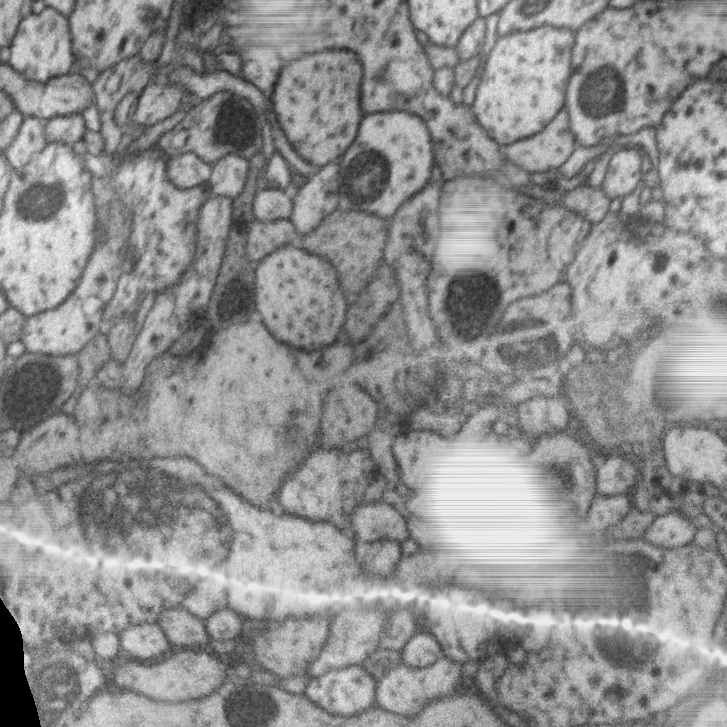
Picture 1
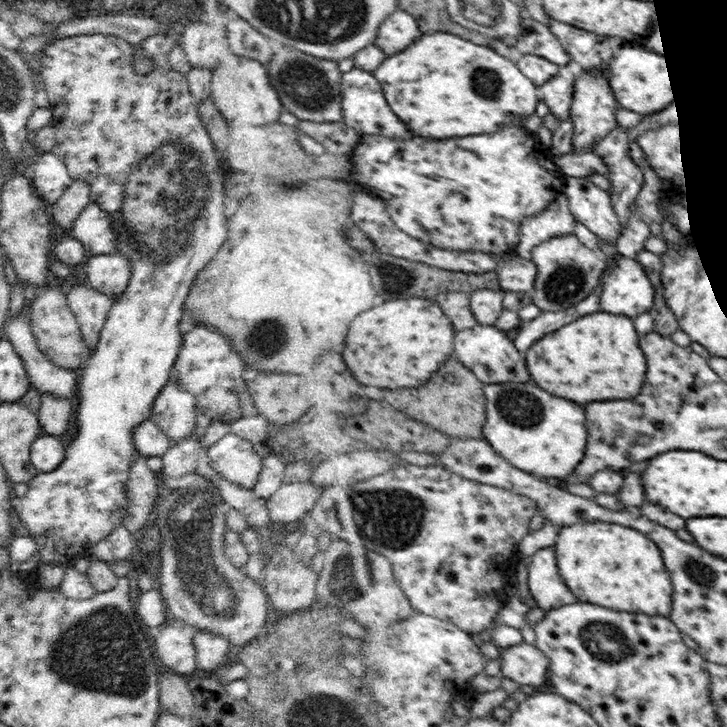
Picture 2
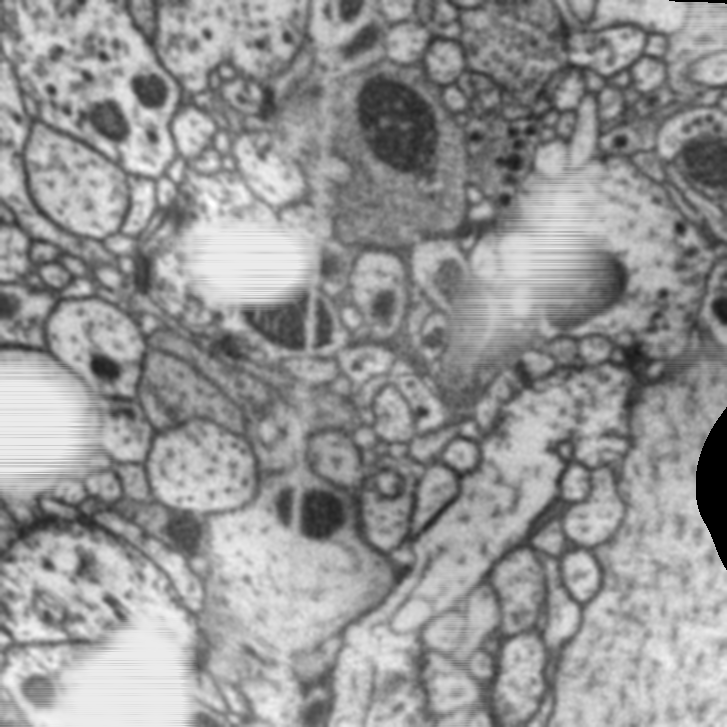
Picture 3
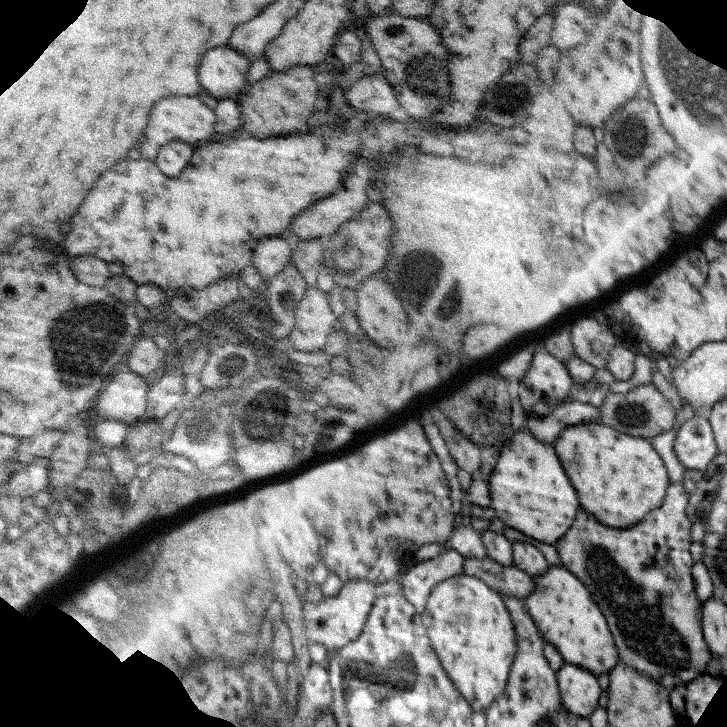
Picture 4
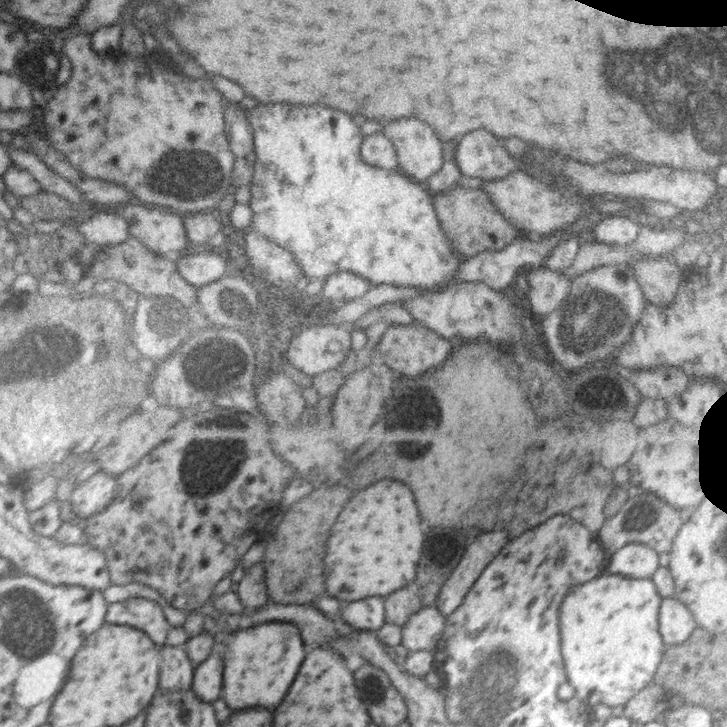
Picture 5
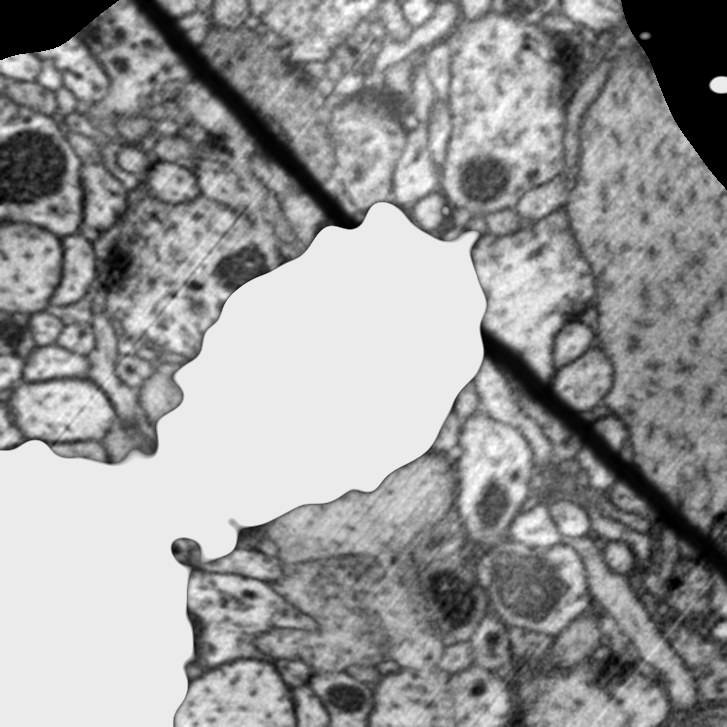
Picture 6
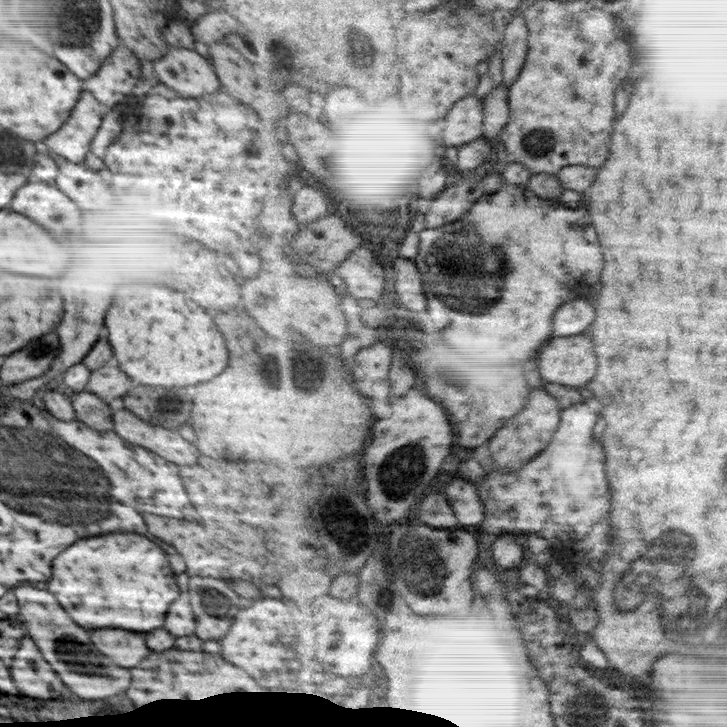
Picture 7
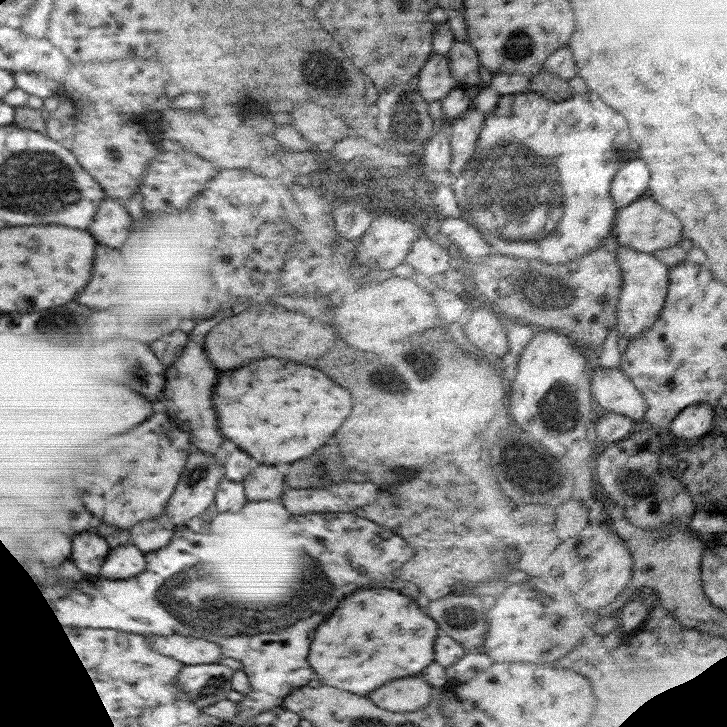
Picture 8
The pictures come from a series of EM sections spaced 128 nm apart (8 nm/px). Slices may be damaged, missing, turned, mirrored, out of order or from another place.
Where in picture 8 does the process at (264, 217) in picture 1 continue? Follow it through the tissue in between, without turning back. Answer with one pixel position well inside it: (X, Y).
(271, 515)

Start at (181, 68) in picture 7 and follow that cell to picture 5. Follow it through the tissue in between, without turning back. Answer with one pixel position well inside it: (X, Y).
(95, 494)

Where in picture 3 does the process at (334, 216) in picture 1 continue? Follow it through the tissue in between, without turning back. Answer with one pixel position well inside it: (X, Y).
(170, 389)

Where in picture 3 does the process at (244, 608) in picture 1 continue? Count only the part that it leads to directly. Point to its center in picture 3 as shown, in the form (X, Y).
(447, 634)

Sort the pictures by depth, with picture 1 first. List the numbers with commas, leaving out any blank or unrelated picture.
1, 2, 3, 4, 5, 6, 7, 8

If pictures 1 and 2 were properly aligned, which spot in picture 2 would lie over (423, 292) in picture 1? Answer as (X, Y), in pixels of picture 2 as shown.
(401, 467)

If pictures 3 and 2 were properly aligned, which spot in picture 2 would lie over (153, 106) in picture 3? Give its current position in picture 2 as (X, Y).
(567, 671)

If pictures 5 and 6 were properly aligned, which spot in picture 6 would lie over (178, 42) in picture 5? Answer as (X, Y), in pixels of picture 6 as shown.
(605, 106)

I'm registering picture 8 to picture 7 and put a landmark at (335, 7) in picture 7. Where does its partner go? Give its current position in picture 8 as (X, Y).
(267, 39)

